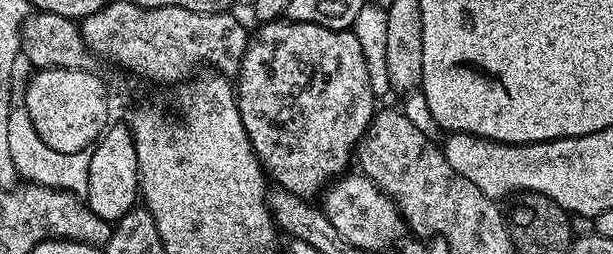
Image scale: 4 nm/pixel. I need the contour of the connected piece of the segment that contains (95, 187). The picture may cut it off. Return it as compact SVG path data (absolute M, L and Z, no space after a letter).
M114 123L100 135L92 147L85 201L95 215L114 224L136 205L139 198L138 188L139 165L135 142L124 123Z

